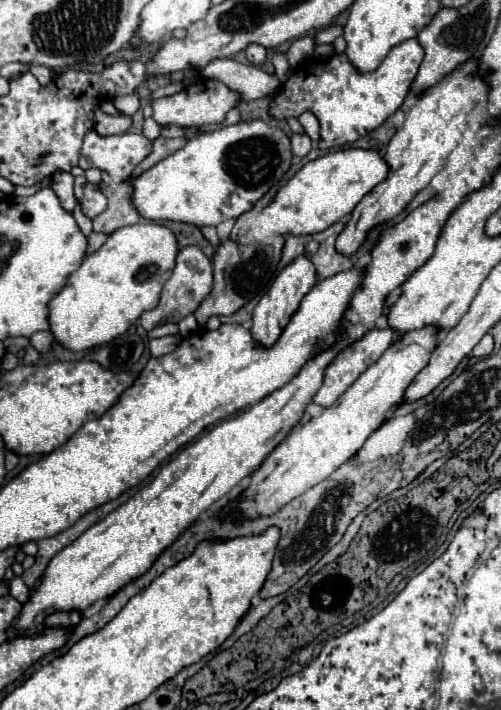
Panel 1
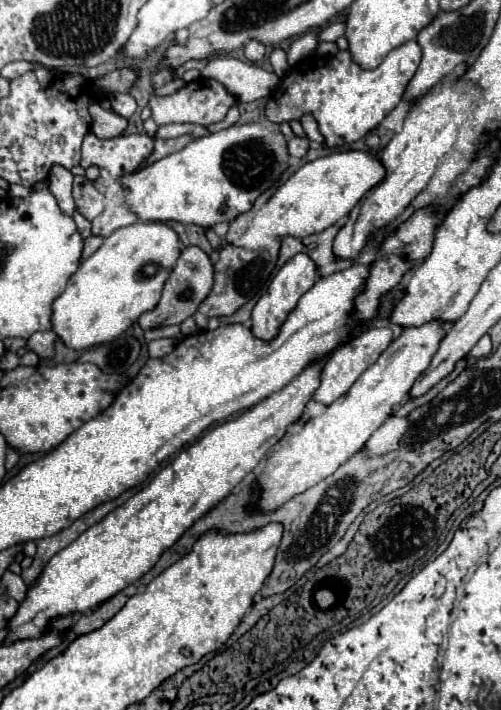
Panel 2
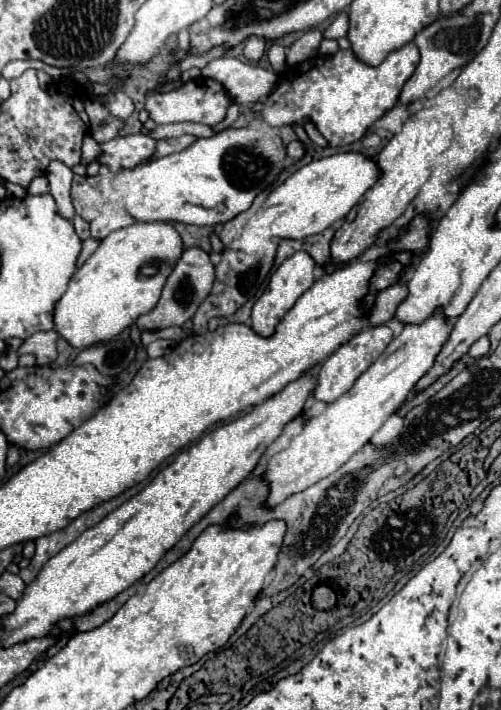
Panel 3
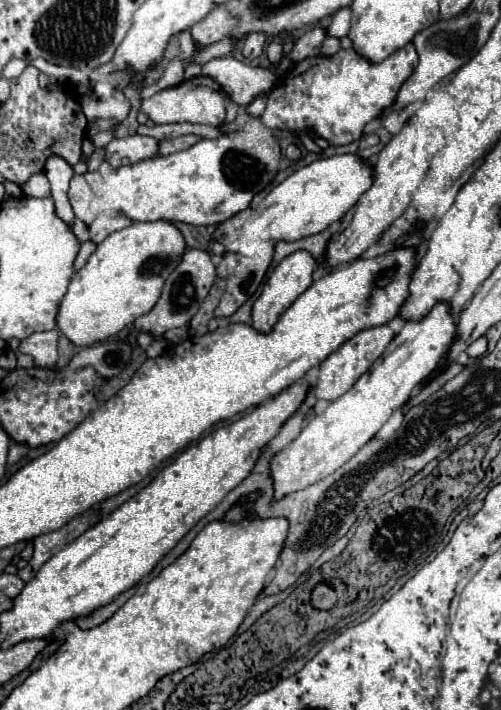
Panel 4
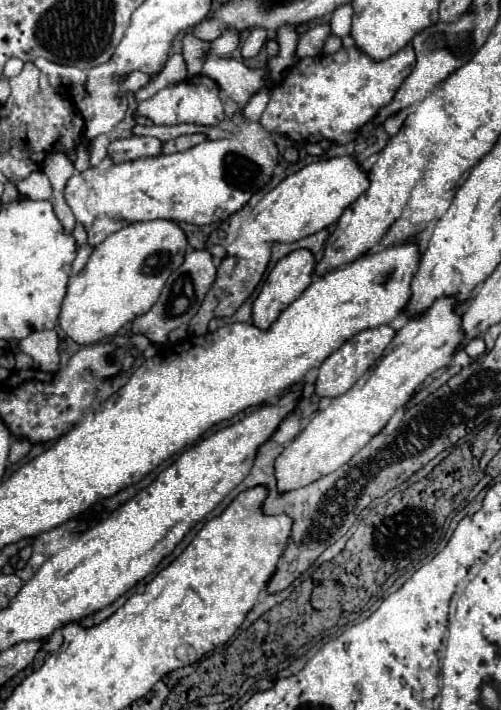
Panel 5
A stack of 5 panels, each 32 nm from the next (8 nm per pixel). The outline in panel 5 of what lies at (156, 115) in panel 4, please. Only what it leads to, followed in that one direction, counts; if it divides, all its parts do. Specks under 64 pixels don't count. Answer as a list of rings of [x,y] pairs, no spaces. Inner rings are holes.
[[[194,76],[194,78],[186,78],[180,84],[168,86],[164,90],[156,92],[152,98],[140,102],[138,110],[134,114],[150,118],[154,124],[190,122],[190,124],[216,126],[216,124],[220,124],[224,120],[224,104],[222,104],[222,98],[220,98],[218,84],[214,80],[210,80],[208,76]]]

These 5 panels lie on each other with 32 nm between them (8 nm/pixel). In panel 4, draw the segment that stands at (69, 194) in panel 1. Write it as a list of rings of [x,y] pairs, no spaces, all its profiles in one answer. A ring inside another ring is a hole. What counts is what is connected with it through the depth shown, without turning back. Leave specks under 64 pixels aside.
[[[54,156],[54,158],[48,158],[46,162],[46,176],[50,180],[50,186],[52,186],[52,200],[56,204],[56,214],[72,226],[74,222],[74,212],[72,212],[72,206],[70,206],[70,200],[68,200],[68,186],[70,186],[70,180],[74,176],[72,172],[72,166],[66,164],[66,160]]]

